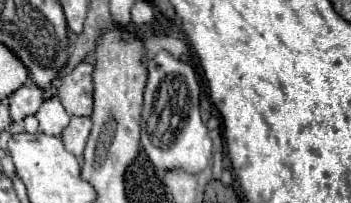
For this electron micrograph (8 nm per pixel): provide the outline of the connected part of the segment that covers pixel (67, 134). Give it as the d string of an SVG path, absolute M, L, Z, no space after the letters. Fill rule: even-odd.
M71 117L69 127L63 131L63 145L69 153L73 153L77 159L81 159L87 137L91 133L91 117Z

